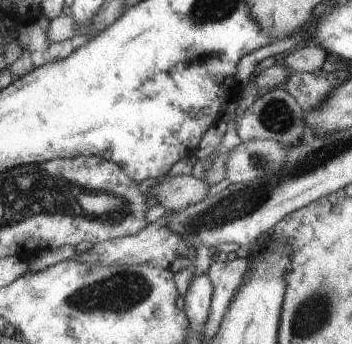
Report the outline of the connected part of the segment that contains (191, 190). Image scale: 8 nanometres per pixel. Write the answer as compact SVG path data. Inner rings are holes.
M166 174L155 182L150 182L149 190L152 197L165 209L184 211L192 204L207 198L209 188L203 179L194 178L192 175Z

